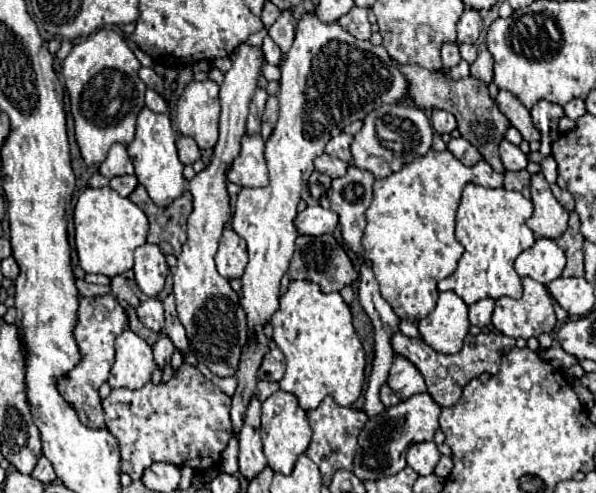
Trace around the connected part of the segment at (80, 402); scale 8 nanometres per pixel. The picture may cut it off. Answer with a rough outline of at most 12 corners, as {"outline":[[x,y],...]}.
{"outline":[[112,294],[80,296],[80,364],[56,386],[82,424],[106,428],[98,388],[128,314]]}

